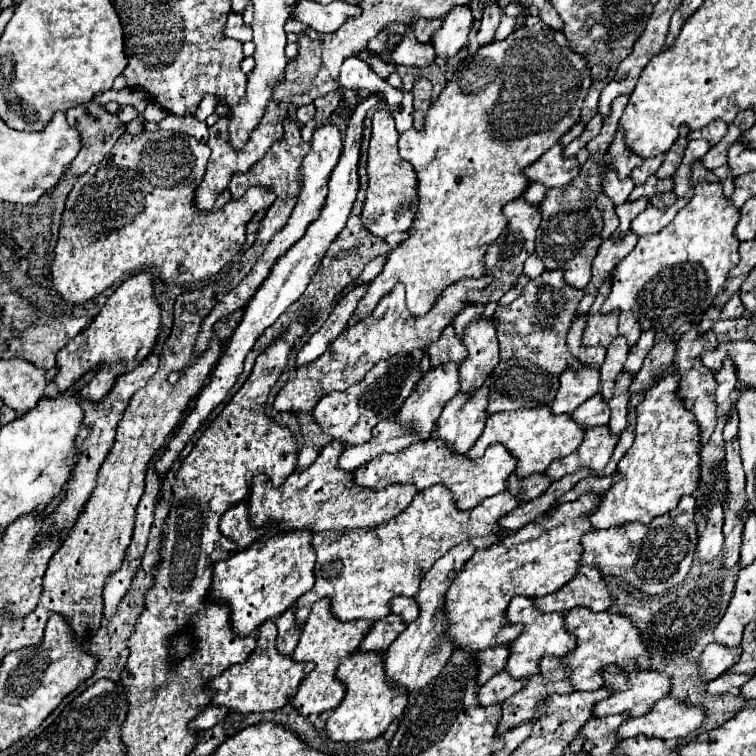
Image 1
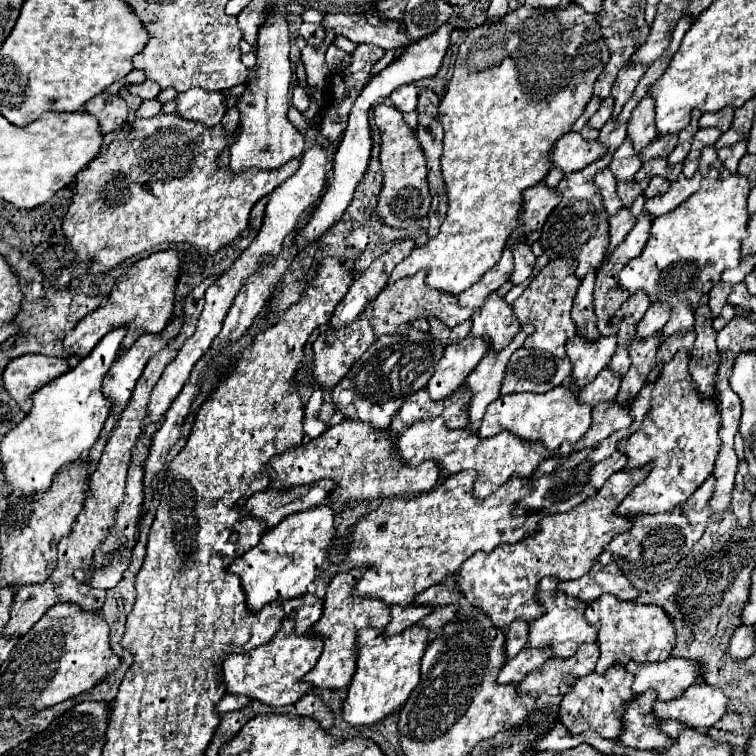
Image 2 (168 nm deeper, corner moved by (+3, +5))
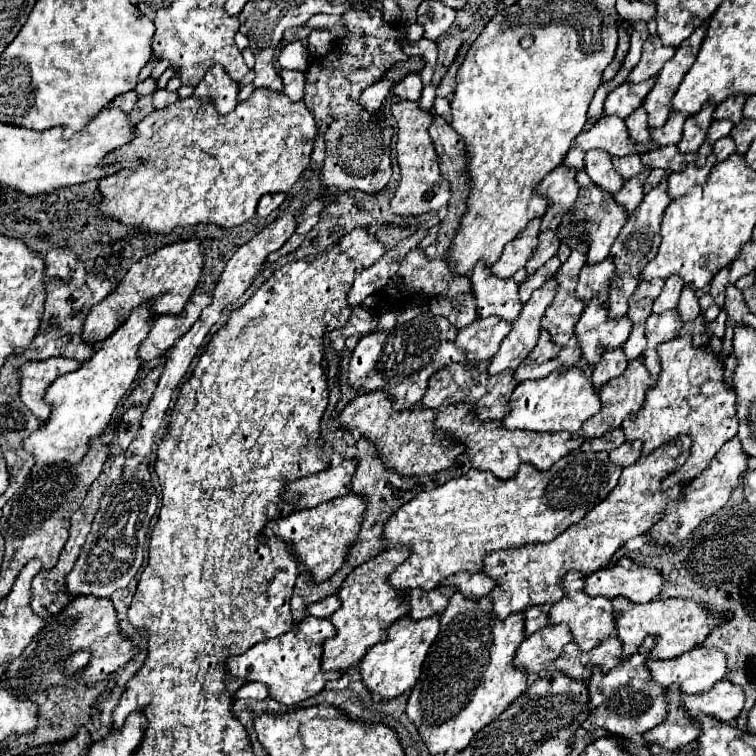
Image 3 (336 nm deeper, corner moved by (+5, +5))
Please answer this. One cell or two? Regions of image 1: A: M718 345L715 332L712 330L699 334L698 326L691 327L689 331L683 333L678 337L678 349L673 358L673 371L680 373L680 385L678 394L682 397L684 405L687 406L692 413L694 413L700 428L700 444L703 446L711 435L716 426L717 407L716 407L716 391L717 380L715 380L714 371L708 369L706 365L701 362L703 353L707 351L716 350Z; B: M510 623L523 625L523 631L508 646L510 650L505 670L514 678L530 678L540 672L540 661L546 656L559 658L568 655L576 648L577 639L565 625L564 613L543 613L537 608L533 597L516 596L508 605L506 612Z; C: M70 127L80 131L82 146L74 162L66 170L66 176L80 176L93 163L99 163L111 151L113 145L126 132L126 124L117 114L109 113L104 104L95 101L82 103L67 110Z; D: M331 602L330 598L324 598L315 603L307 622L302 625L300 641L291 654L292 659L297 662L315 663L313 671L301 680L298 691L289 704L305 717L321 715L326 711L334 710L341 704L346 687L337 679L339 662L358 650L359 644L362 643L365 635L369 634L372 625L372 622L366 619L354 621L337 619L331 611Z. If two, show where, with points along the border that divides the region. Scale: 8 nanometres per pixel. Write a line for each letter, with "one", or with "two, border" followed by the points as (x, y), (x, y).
A: one
B: one
C: one
D: one

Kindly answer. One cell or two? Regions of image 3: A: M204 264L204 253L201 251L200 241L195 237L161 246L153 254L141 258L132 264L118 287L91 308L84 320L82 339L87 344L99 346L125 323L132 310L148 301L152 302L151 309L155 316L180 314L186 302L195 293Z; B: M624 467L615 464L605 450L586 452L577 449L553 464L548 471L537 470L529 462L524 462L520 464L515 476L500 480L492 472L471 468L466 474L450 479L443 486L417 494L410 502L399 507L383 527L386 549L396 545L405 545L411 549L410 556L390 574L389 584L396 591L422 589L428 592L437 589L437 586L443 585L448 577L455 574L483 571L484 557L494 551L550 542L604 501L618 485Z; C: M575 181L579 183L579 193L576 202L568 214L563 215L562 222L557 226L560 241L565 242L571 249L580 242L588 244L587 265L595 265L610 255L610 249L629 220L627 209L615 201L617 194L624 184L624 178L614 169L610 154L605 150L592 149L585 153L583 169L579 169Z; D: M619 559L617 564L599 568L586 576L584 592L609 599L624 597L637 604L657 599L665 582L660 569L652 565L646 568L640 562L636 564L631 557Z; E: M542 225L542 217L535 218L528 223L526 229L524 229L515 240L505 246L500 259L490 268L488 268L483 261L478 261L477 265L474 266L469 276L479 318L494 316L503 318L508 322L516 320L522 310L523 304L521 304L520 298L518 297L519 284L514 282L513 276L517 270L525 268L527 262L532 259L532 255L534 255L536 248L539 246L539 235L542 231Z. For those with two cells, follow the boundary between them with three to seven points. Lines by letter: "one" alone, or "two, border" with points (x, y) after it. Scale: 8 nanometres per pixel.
A: one
B: one
C: two, border (583, 168), (590, 178), (612, 195)
D: one
E: two, border (490, 268), (492, 274), (500, 277), (512, 277)

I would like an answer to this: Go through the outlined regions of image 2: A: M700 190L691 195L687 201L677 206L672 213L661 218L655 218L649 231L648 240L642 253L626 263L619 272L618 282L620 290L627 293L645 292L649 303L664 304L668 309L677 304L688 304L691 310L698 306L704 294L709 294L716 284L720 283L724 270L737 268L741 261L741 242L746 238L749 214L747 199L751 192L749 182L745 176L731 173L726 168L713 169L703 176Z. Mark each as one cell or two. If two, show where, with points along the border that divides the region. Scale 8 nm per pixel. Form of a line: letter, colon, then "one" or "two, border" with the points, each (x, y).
A: one

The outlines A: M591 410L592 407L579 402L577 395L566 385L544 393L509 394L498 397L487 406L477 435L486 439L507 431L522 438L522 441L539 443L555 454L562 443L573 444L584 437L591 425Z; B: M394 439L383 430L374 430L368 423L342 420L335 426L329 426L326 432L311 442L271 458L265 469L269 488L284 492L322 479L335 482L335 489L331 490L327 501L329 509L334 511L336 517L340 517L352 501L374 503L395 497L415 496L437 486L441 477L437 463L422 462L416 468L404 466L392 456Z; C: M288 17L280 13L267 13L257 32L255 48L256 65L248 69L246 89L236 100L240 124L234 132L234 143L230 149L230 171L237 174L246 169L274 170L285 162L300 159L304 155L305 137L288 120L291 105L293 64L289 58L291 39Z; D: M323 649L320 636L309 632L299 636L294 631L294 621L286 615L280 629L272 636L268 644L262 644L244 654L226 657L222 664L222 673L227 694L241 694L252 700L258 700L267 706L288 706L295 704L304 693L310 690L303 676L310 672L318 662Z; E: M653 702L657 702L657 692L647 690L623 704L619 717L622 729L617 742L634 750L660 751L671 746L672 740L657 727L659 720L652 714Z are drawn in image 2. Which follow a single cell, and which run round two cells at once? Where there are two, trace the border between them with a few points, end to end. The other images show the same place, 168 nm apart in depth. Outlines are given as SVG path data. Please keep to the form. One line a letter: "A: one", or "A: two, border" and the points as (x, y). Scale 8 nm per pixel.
A: one
B: one
C: one
D: one
E: one

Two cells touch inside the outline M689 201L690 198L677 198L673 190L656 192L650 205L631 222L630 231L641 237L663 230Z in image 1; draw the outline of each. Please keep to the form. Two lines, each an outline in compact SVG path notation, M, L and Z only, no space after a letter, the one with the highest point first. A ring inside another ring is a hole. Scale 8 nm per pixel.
M673 190L656 192L653 198L650 198L650 204L659 209L665 209L667 207L672 207L677 199L677 195L675 195Z
M678 198L672 207L665 209L659 209L650 204L631 222L630 231L638 237L641 237L663 230L663 228L667 227L667 225L673 221L679 210L683 210L683 207L685 207L689 201L690 198Z

